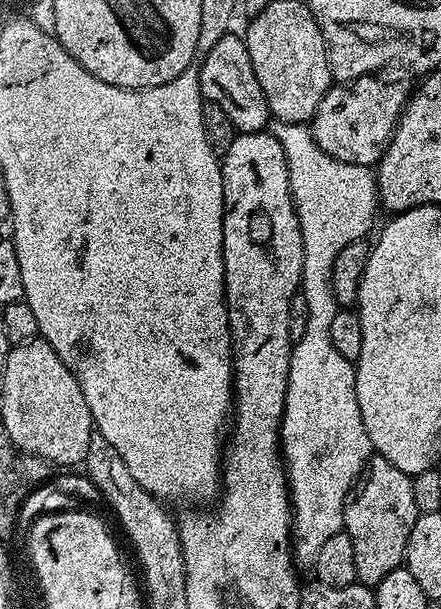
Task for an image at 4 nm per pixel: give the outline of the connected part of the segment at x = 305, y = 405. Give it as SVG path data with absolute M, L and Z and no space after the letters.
M273 121L271 130L288 169L292 203L302 232L299 293L306 296L308 315L306 332L294 343L290 356L280 448L288 471L288 493L292 495L294 558L301 567L311 567L322 544L343 531L348 493L374 454L358 408L355 365L330 344L330 324L338 309L332 295L334 256L346 244L369 237L381 200L375 173L369 167L334 160L334 156L322 152L307 125Z

